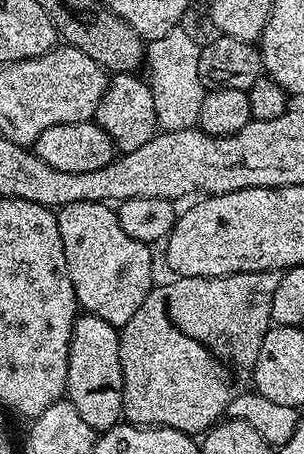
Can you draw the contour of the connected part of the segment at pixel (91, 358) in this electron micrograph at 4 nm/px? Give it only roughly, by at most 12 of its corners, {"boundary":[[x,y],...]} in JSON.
{"boundary":[[78,315],[67,399],[94,433],[123,420],[118,329]]}

